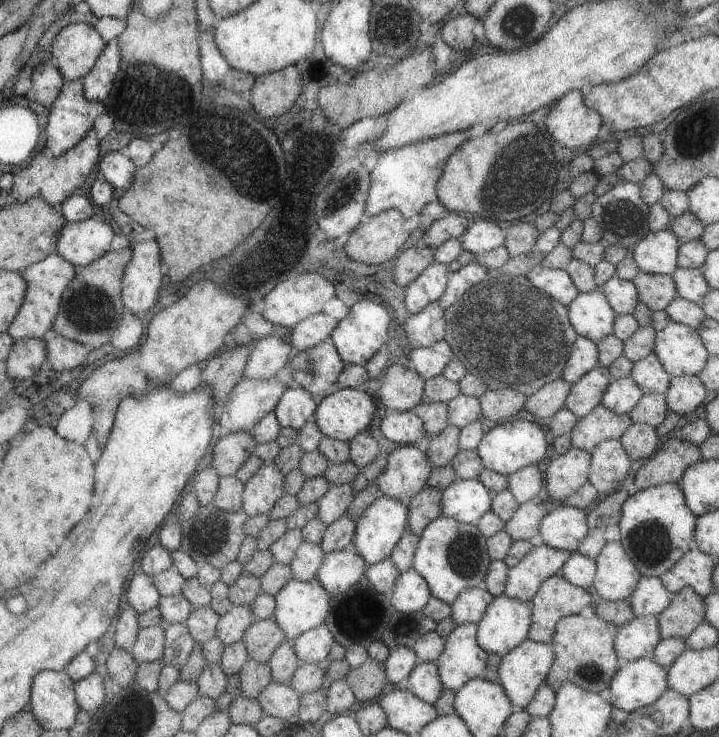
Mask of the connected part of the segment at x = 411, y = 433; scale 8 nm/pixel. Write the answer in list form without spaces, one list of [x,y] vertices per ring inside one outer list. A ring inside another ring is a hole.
[[[412,409],[385,415],[378,429],[383,438],[400,445],[413,444],[425,434],[423,423],[412,413]]]

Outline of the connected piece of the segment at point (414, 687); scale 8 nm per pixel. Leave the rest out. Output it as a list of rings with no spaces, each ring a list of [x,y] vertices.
[[[420,662],[407,675],[406,690],[414,697],[433,704],[443,690],[439,682],[437,665],[434,662]]]

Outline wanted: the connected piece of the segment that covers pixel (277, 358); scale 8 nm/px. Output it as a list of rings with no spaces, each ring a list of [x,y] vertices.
[[[263,337],[250,346],[246,365],[242,370],[245,379],[266,379],[275,375],[293,353],[287,340]]]

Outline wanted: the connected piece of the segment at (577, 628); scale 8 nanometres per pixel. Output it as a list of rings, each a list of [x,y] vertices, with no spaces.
[[[580,613],[564,616],[556,622],[552,644],[553,660],[546,674],[545,682],[556,691],[565,682],[580,686],[583,690],[599,693],[607,688],[618,669],[613,639],[618,627],[601,620],[597,615],[583,617]]]

